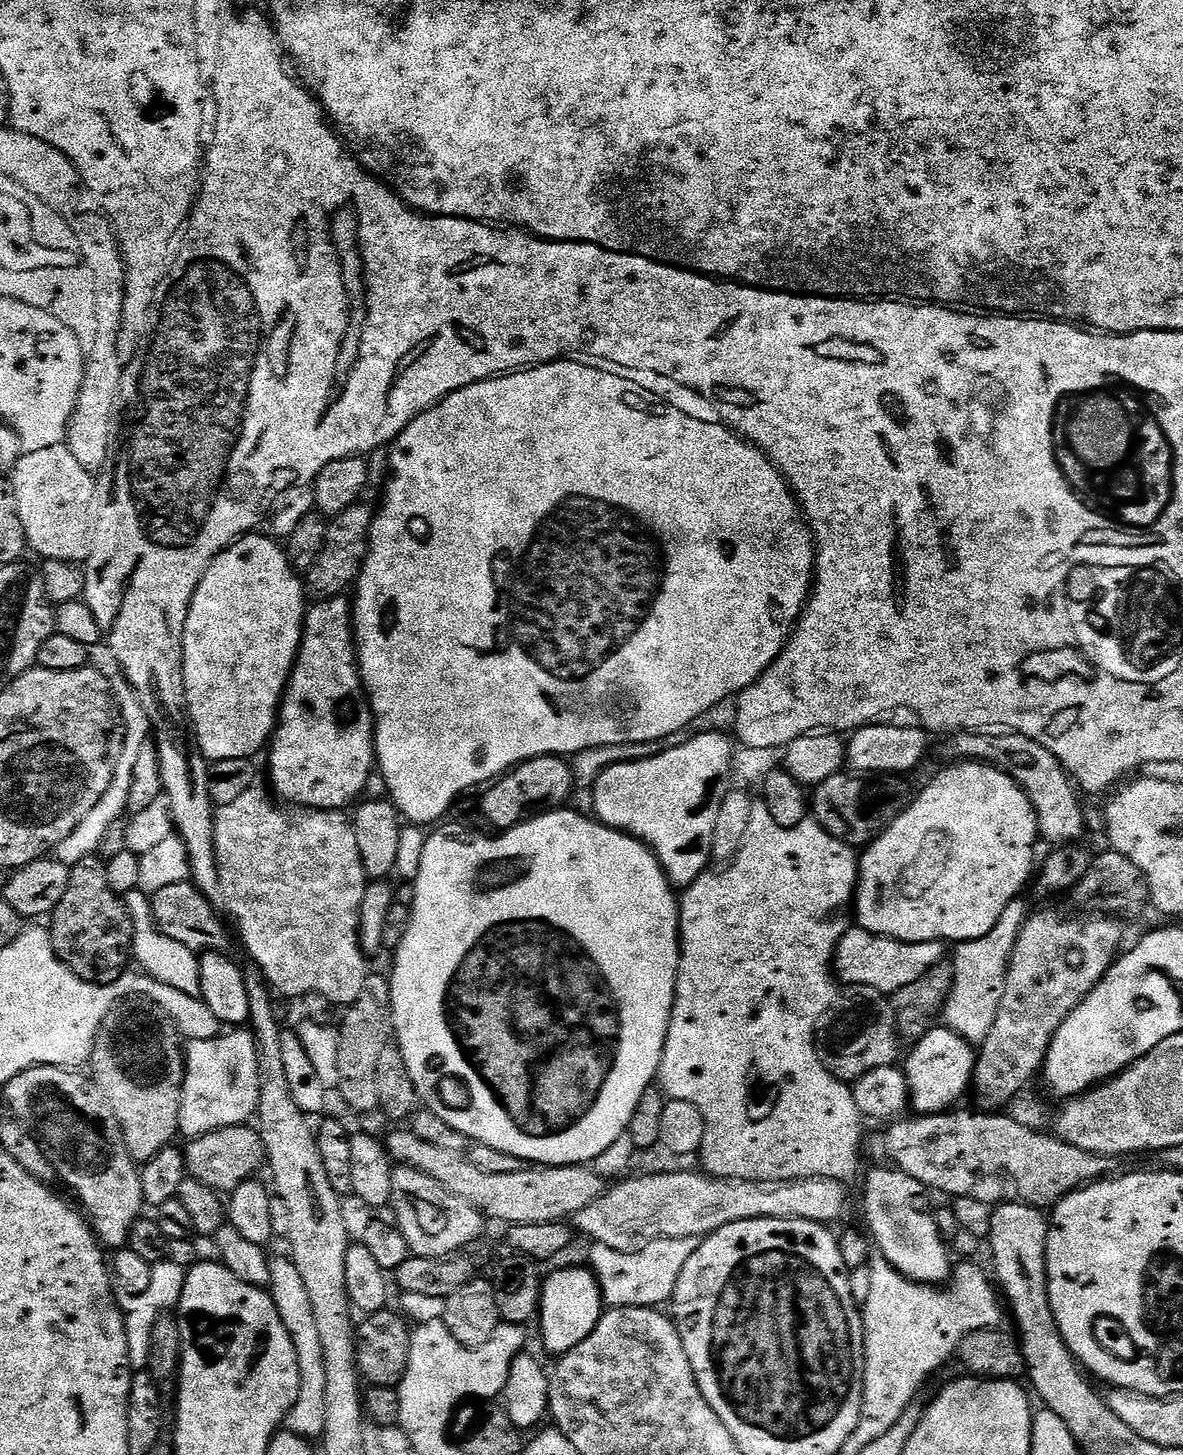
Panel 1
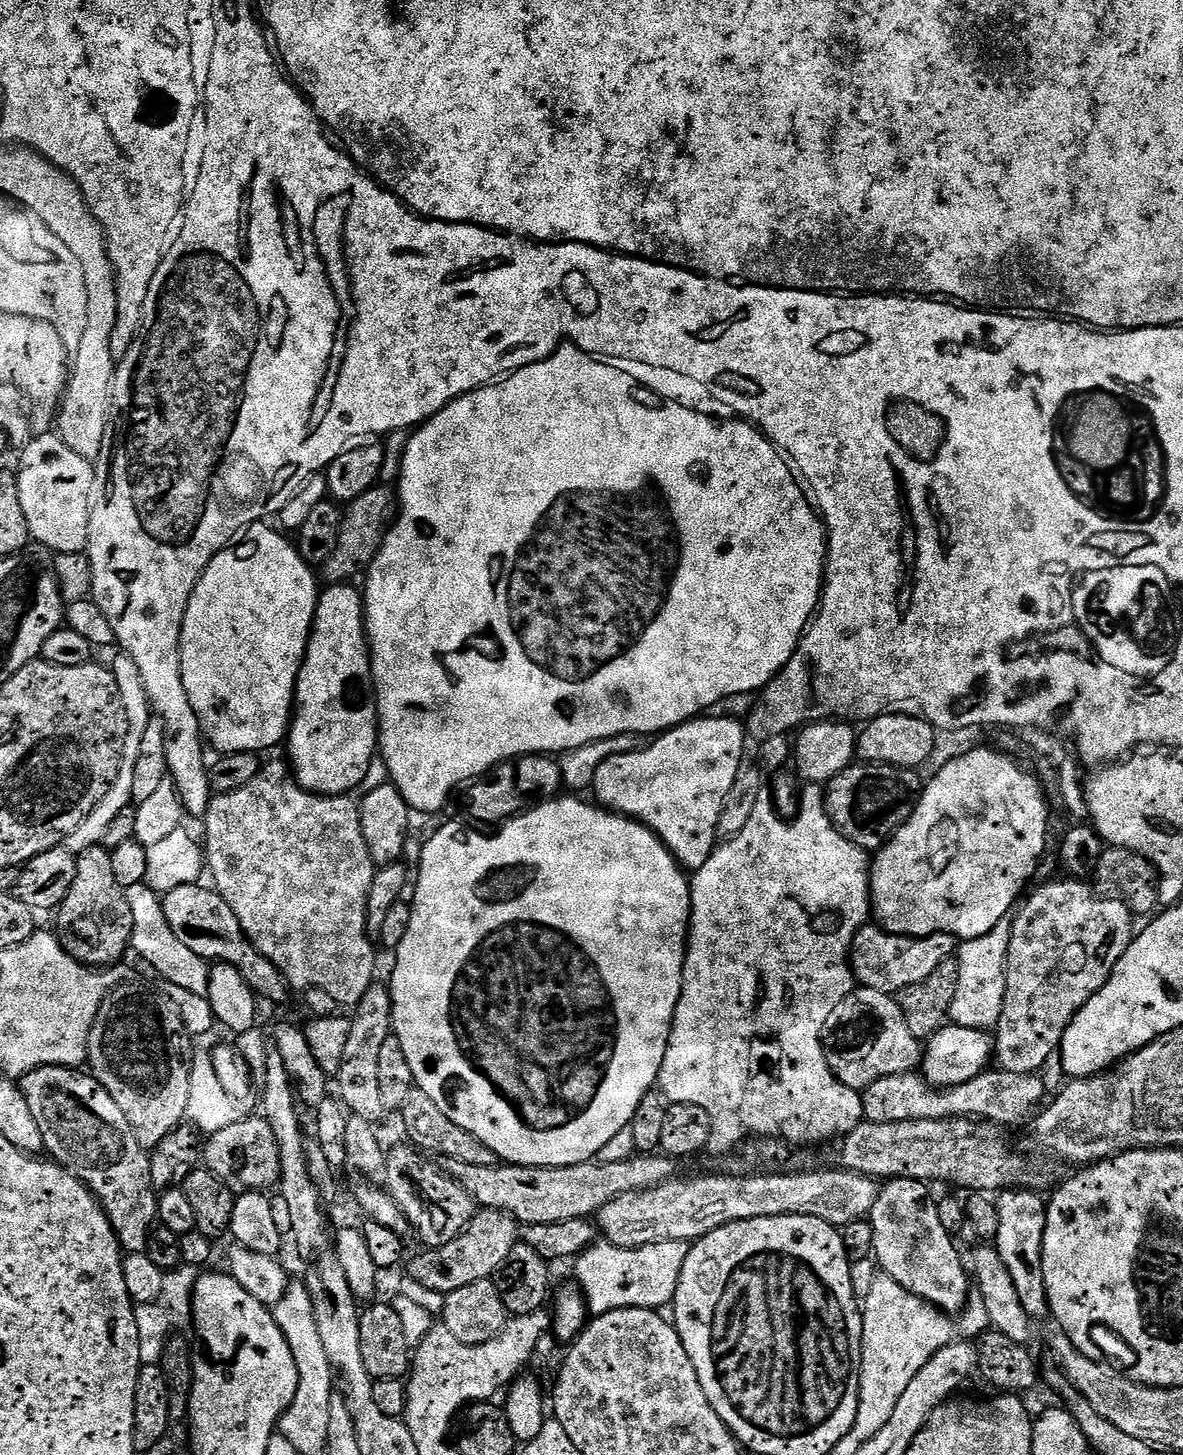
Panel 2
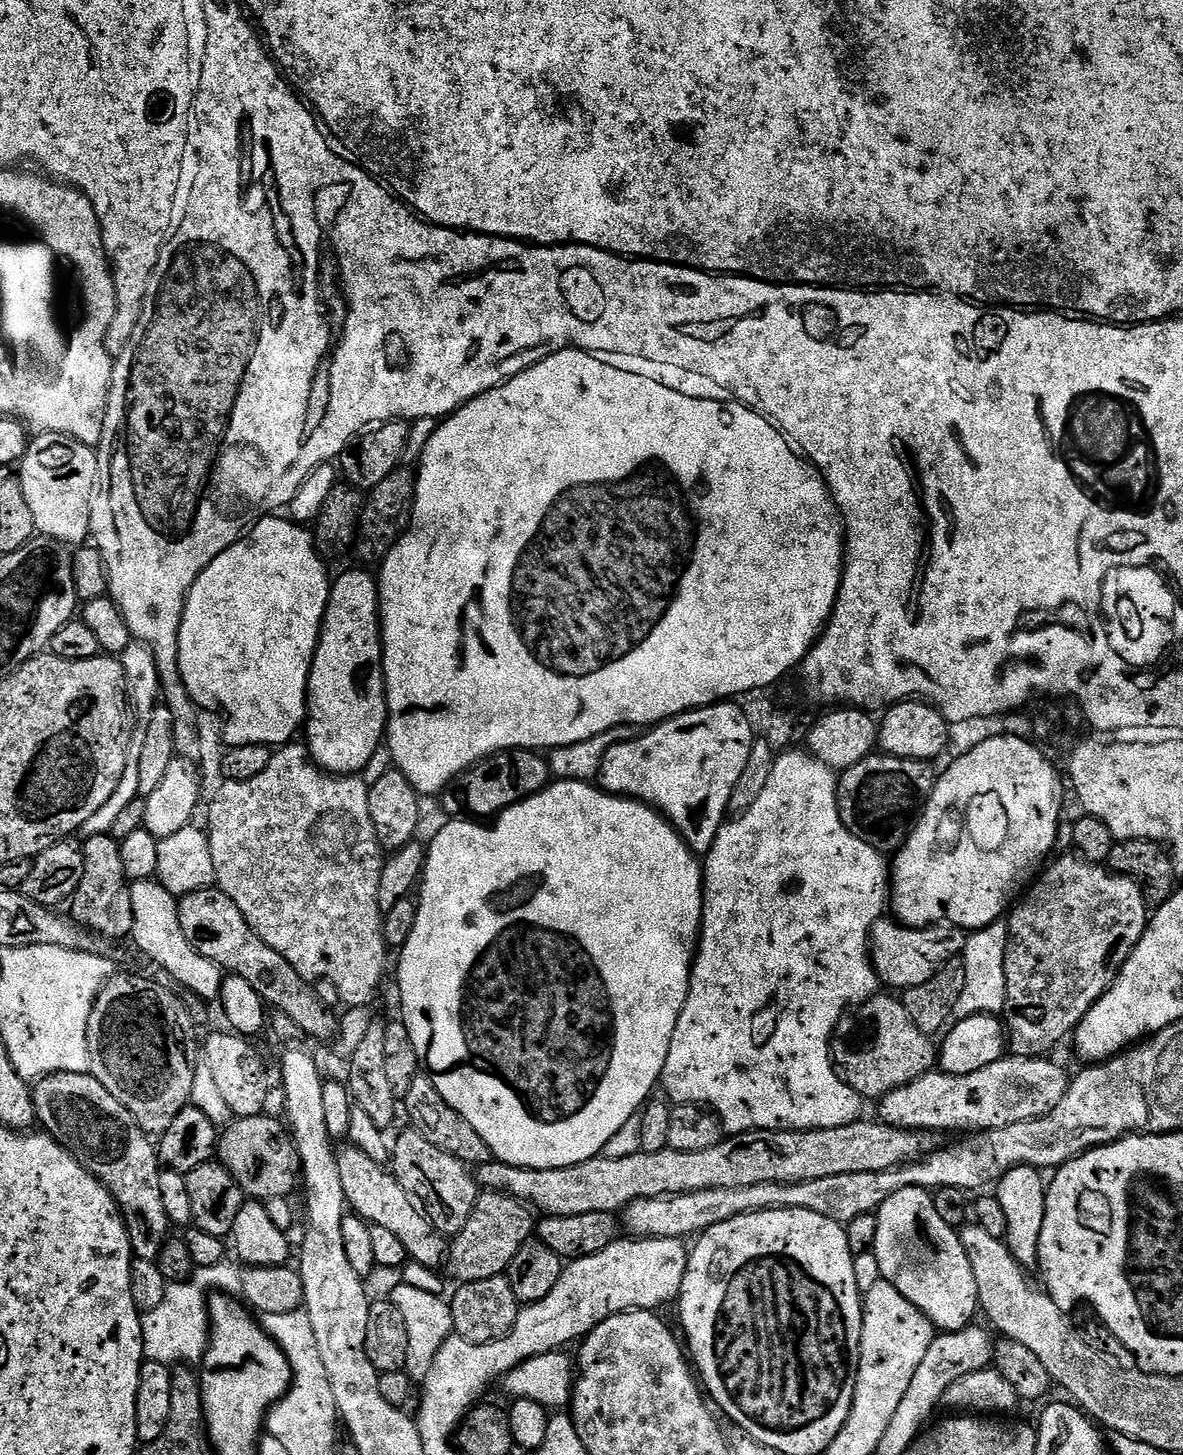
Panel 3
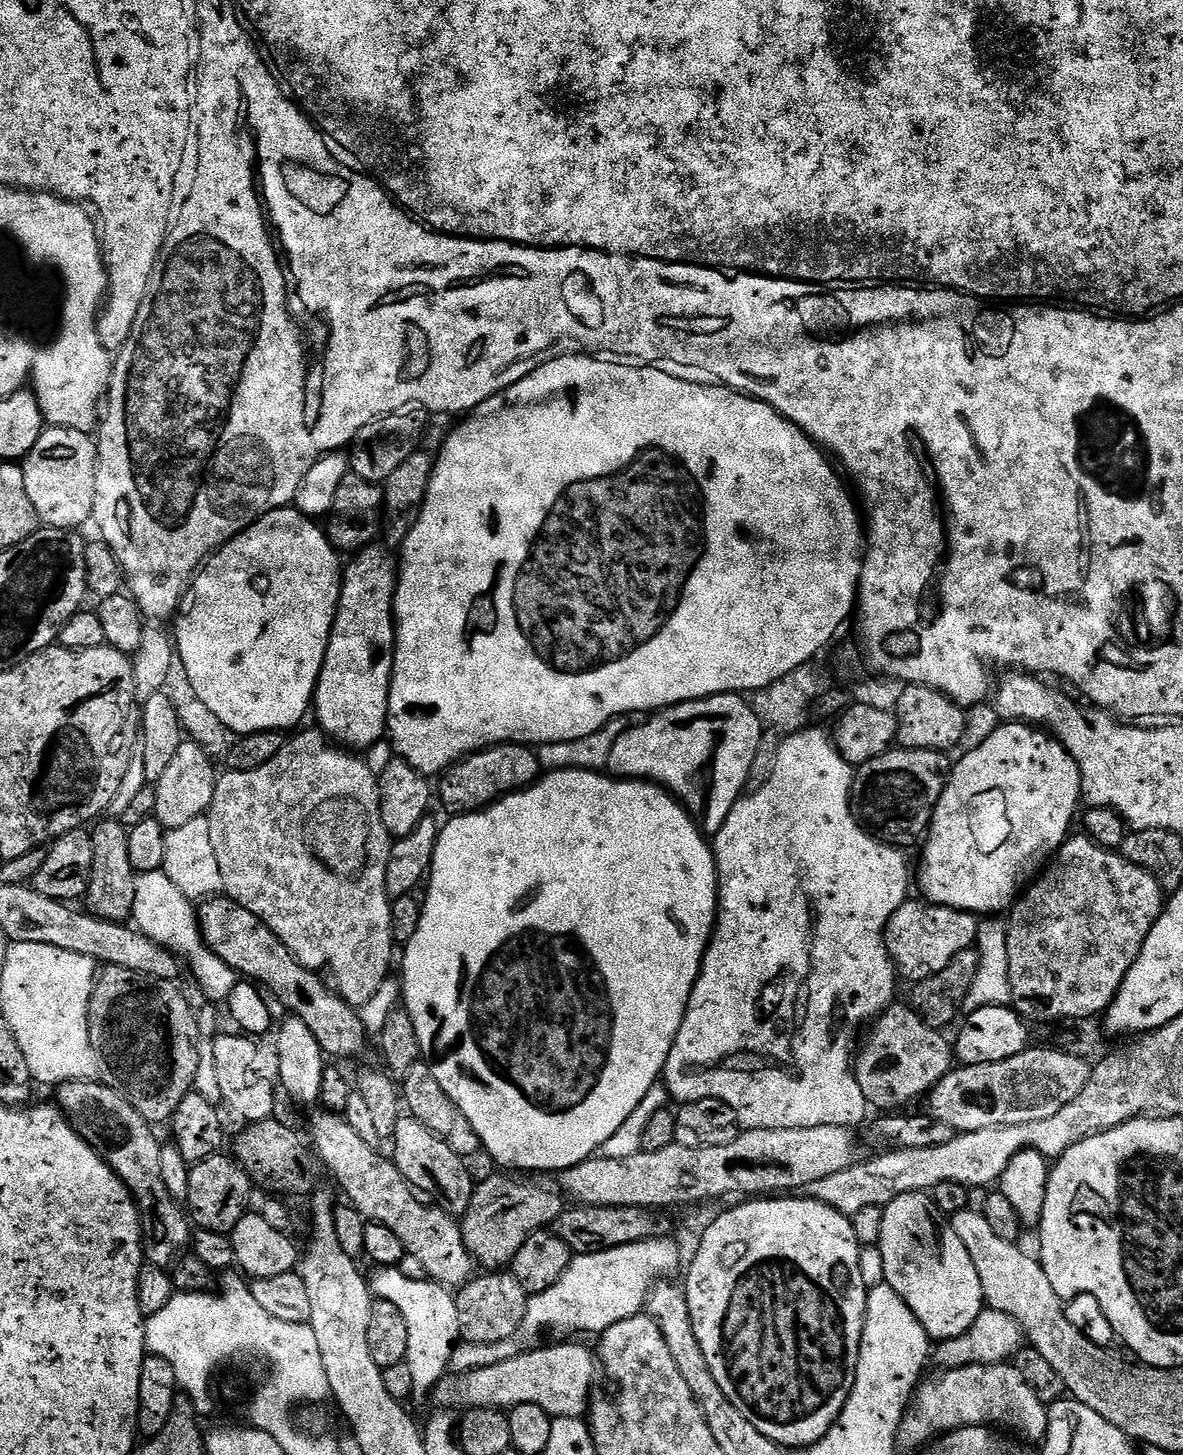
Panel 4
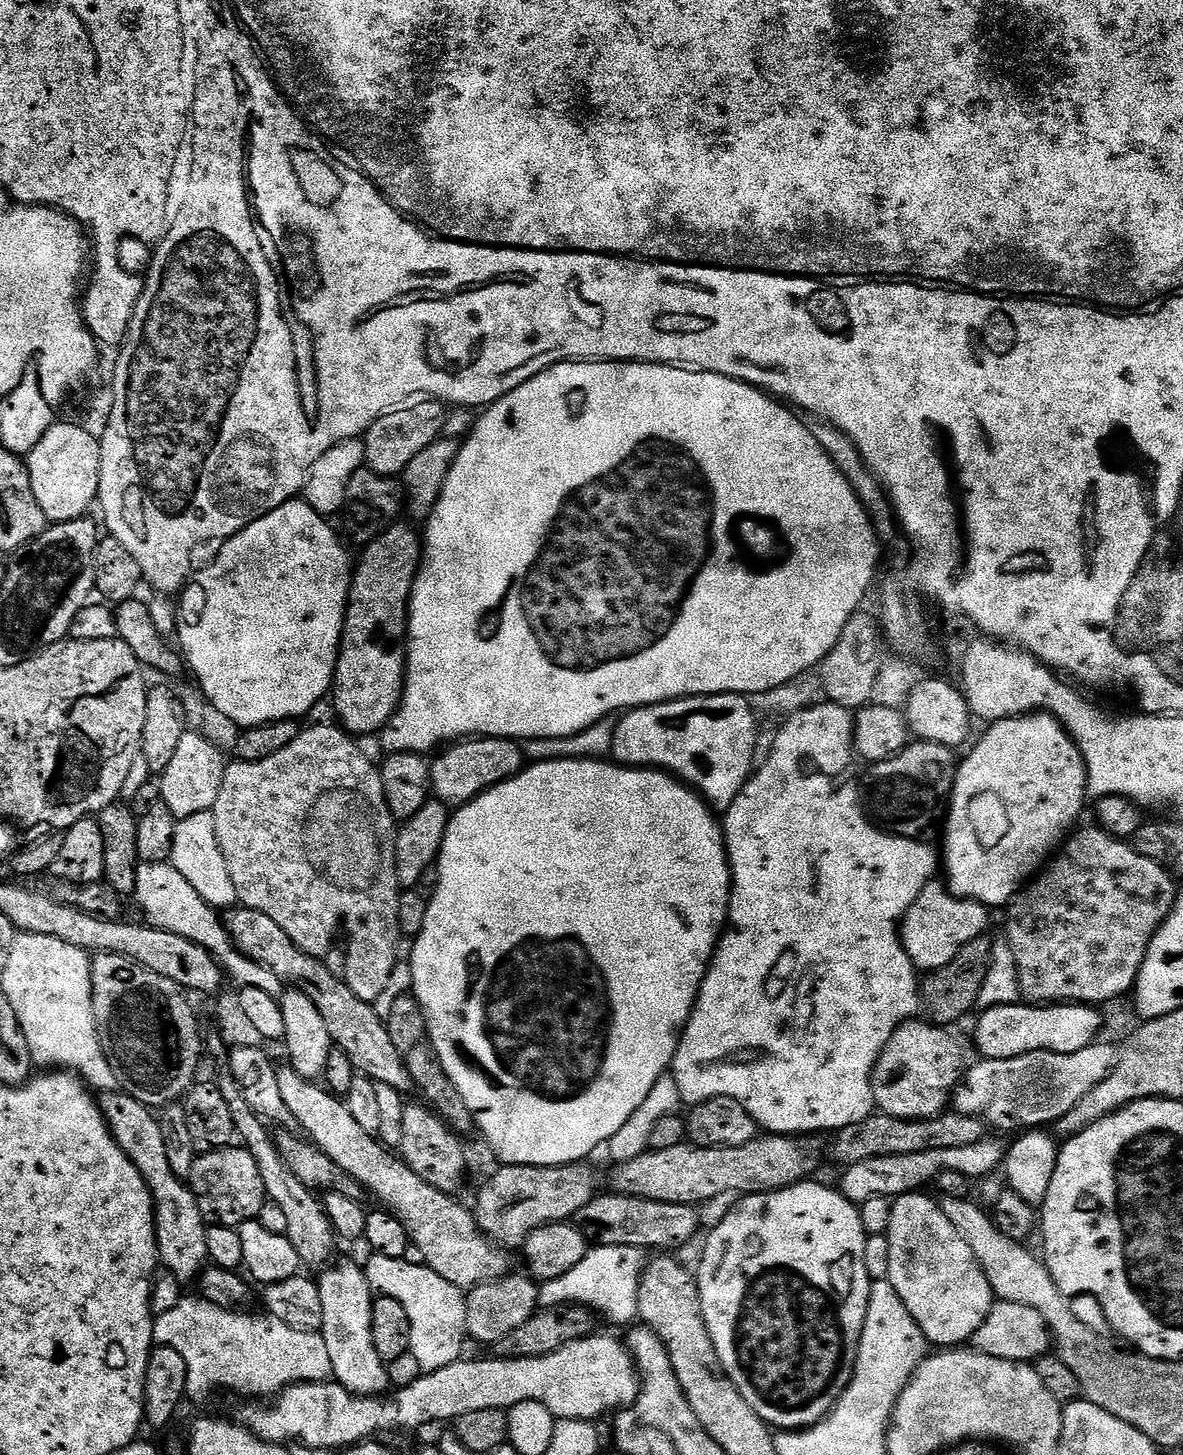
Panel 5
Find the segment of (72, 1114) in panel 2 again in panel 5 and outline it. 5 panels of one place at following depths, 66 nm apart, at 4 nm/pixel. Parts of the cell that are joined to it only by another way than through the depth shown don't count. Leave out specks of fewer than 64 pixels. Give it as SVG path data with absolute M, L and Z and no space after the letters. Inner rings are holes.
M110 1091L99 1097L100 1113L120 1149L148 1184L156 1205L156 1254L159 1263L181 1282L195 1281L210 1260L207 1242L209 1225L198 1210L192 1189L174 1174L174 1170L170 1170L170 1162L166 1159L166 1142L162 1142L160 1121L153 1109L127 1094L116 1095L115 1091Z

